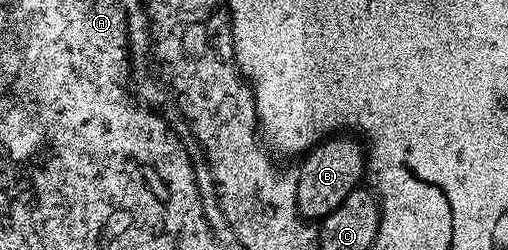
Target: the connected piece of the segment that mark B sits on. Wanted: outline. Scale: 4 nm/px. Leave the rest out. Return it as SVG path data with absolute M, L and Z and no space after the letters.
M329 136L307 151L302 161L304 163L300 170L295 171L295 176L298 208L305 220L322 220L334 212L334 208L338 208L338 204L342 204L342 200L346 200L346 196L350 196L350 192L357 189L366 178L366 150L352 136Z

